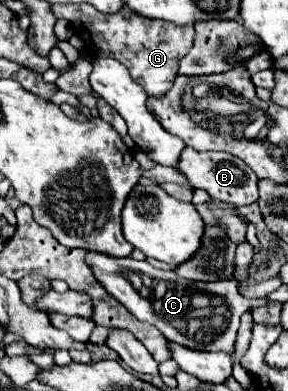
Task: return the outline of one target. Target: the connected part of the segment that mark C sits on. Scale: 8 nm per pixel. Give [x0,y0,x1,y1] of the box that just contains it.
[86,252,262,352]

